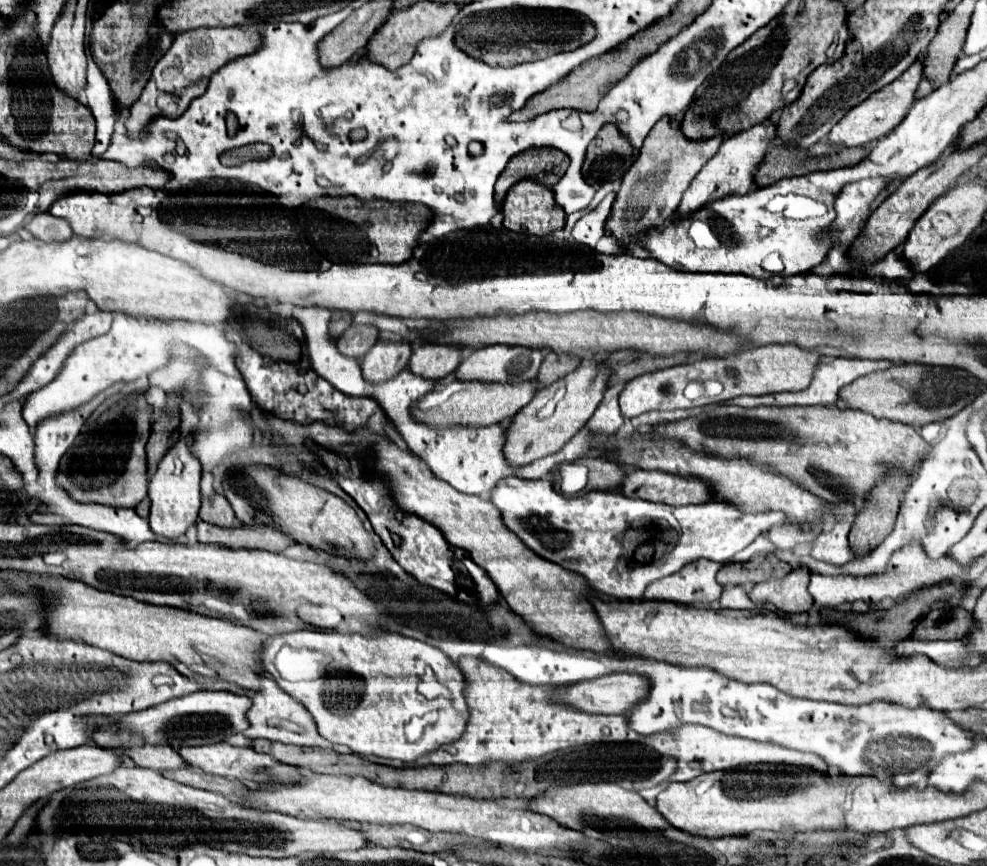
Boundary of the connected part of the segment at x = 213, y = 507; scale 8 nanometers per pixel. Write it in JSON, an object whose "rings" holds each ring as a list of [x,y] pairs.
{"rings":[[[213,494],[205,498],[199,510],[199,518],[217,526],[225,526],[225,528],[231,528],[237,524],[237,516],[223,494]]]}

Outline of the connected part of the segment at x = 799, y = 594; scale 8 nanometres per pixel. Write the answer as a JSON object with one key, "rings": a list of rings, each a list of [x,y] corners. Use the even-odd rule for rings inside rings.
{"rings":[[[797,566],[781,580],[767,580],[753,586],[749,596],[757,604],[771,602],[779,612],[785,614],[807,612],[813,608],[813,596],[807,590],[809,578],[811,572],[805,566]]]}

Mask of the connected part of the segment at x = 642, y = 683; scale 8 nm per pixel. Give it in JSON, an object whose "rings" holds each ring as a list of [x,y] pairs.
{"rings":[[[611,674],[611,676],[569,684],[567,688],[559,690],[557,696],[559,696],[559,702],[567,702],[569,706],[575,706],[577,710],[587,710],[591,714],[627,714],[633,706],[637,706],[647,698],[647,690],[649,690],[649,682],[643,676]]]}

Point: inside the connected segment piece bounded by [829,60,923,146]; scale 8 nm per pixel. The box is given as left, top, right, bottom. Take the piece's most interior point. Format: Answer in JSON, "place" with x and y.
{"place":[871,120]}

